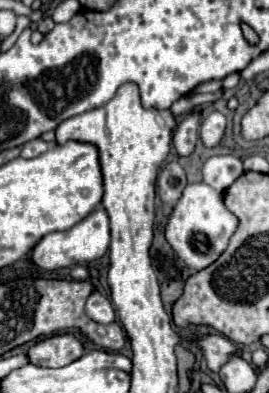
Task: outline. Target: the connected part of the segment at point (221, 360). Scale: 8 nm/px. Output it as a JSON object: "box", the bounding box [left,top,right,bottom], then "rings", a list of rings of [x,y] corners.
{"box":[196,334,242,372],"rings":[[[220,334],[204,336],[204,338],[198,338],[196,342],[202,348],[202,352],[206,356],[206,362],[208,362],[208,368],[212,372],[218,372],[230,358],[234,358],[234,354],[242,356],[240,348],[234,342],[230,342],[228,338],[220,336]]]}

